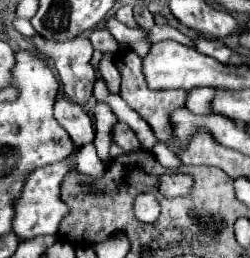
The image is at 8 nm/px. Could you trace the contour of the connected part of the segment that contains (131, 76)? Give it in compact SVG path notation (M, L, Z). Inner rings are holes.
M126 51L126 53L120 53L116 57L116 67L122 75L122 85L120 85L120 95L122 99L136 111L142 115L142 119L154 129L154 135L162 141L168 141L170 137L170 111L178 109L184 105L184 99L186 99L186 91L182 89L176 89L176 91L152 91L146 87L146 81L144 81L144 75L142 75L142 59L134 53L134 51Z

